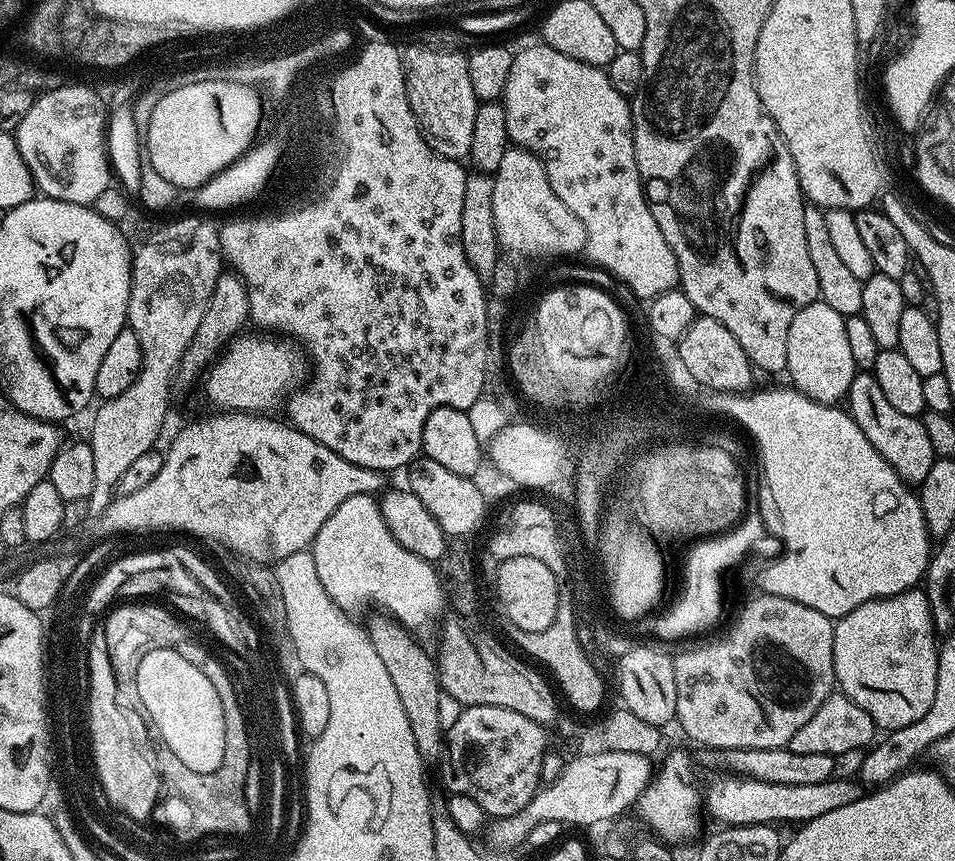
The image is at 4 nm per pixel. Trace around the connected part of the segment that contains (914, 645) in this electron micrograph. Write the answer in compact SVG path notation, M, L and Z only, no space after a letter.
M919 587L909 588L897 596L871 600L834 624L834 670L839 691L849 696L876 723L877 729L891 730L918 722L934 702L938 682L938 633L928 605L928 593Z

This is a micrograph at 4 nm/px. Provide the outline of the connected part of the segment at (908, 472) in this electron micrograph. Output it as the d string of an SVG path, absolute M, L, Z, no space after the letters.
M857 371L856 377L850 382L850 390L846 397L847 411L858 422L862 434L870 438L874 450L894 466L894 470L909 486L919 486L926 478L930 466L934 466L937 456L934 446L930 446L930 438L926 434L923 419L910 414L901 414L894 410L890 402L886 402L886 394L882 394L882 386L878 386L876 377L867 371Z

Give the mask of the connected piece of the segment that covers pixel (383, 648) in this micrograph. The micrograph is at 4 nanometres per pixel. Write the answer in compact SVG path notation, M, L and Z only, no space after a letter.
M382 614L378 618L379 620L372 621L370 626L367 625L366 631L370 642L374 646L374 650L378 650L378 658L382 658L382 666L386 666L386 672L390 674L390 680L394 682L394 688L398 690L398 698L402 701L402 708L406 710L406 718L410 718L410 730L414 733L414 742L418 745L418 754L426 762L432 762L436 759L439 761L446 748L446 736L442 728L440 732L442 689L437 661L433 657L431 660L423 646L420 645L423 643L407 628L396 623L391 616Z

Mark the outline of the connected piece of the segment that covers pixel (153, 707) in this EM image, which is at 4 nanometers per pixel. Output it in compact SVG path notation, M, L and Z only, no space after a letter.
M172 648L150 650L138 662L138 704L152 719L163 747L174 750L178 759L198 774L210 774L222 766L226 750L226 722L222 718L222 698L194 662L186 662Z

